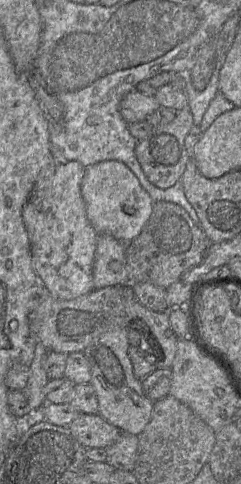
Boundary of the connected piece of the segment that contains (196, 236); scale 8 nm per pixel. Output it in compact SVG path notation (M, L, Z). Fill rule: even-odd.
M159 201L153 203L151 216L140 232L126 245L126 261L131 283L148 282L163 289L175 283L205 256L210 241L179 205Z

